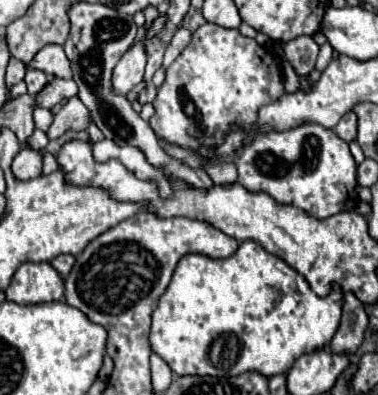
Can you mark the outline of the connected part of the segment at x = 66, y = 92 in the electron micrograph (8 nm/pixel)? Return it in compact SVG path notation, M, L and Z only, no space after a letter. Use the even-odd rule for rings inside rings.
M53 77L49 79L49 83L43 87L41 93L37 93L35 97L35 105L37 107L47 107L51 109L53 105L61 103L63 99L69 99L77 95L77 83L73 79L59 79L59 77Z

